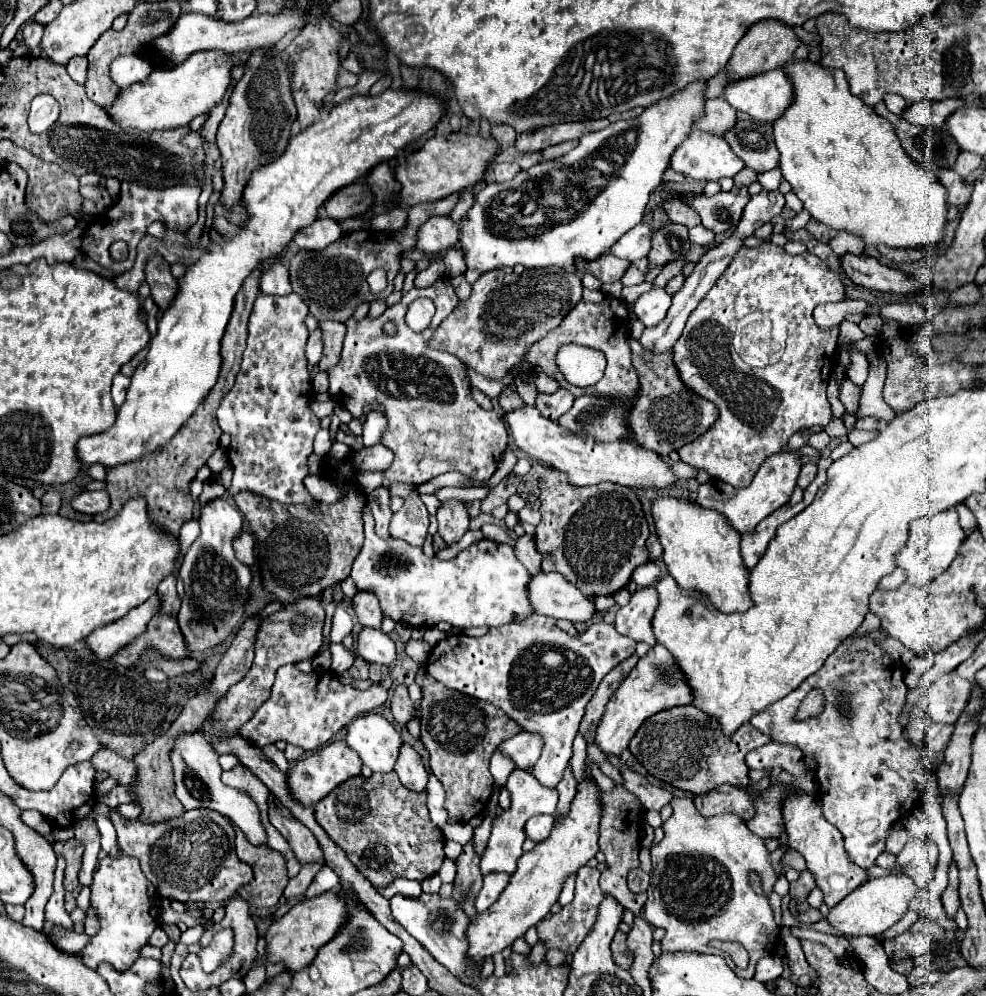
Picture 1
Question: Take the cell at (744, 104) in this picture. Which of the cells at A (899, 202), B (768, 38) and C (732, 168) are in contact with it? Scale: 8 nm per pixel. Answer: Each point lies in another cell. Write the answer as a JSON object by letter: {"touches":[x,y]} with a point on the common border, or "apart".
{"A":{"touches":[792,94]},"B":{"touches":[755,74]},"C":"apart"}

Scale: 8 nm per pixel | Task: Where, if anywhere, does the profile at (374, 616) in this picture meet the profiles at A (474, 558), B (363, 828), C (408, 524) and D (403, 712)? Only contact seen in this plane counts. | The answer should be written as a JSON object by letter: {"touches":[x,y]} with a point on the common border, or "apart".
{"A":{"touches":[376,597]},"B":"apart","C":"apart","D":"apart"}

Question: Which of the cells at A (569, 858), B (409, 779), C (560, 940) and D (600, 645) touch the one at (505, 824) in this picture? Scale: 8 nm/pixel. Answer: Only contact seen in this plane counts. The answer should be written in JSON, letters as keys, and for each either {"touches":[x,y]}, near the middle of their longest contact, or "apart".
{"A":{"touches":[516,864]},"B":"apart","C":"apart","D":{"touches":[540,782]}}

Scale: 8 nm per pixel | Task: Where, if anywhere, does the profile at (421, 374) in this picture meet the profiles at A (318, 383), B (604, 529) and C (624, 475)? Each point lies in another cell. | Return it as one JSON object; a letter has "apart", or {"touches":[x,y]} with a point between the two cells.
{"A":{"touches":[328,381]},"B":"apart","C":{"touches":[509,432]}}

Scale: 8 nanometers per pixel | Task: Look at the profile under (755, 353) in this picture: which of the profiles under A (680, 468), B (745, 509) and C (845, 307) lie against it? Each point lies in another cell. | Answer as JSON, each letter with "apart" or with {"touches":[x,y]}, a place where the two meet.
{"A":{"touches":[687,463]},"B":{"touches":[753,477]},"C":{"touches":[814,320]}}

